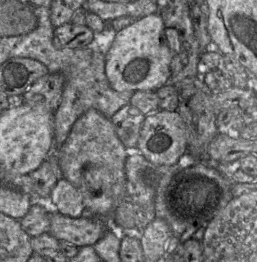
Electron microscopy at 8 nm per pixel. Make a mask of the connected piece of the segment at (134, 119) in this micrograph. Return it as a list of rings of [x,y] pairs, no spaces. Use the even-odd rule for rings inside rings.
[[[127,104],[111,118],[117,136],[128,151],[137,149],[139,133],[145,115],[136,107]]]

